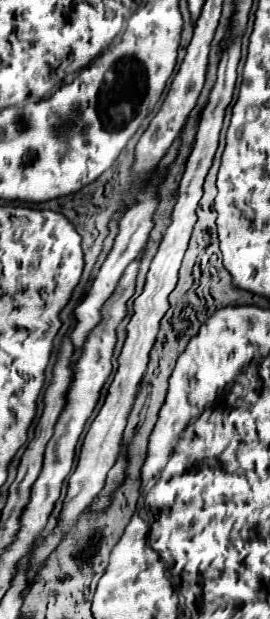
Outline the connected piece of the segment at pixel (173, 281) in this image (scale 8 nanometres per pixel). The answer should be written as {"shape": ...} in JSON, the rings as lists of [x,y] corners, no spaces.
{"shape":[[[235,41],[235,49],[227,49],[227,53],[221,55],[217,83],[215,83],[215,87],[213,87],[213,91],[209,95],[207,107],[201,113],[195,145],[193,145],[193,151],[191,151],[191,155],[187,159],[183,179],[179,183],[177,203],[175,203],[175,209],[171,213],[171,225],[167,227],[167,231],[163,235],[163,241],[161,241],[161,245],[157,249],[157,255],[155,255],[155,259],[151,263],[151,269],[149,269],[147,281],[145,281],[145,289],[133,303],[135,313],[133,313],[133,317],[131,317],[131,321],[127,325],[127,339],[125,339],[125,345],[123,345],[121,355],[119,355],[119,369],[115,373],[115,379],[113,379],[113,383],[109,387],[107,399],[105,399],[99,415],[91,423],[89,433],[85,435],[85,441],[83,441],[83,447],[81,447],[81,453],[79,453],[77,469],[69,477],[69,491],[67,491],[63,511],[61,511],[61,525],[59,525],[57,533],[43,539],[39,549],[35,551],[35,557],[31,559],[31,575],[35,575],[37,569],[41,569],[43,561],[49,557],[51,549],[55,549],[55,545],[59,545],[59,541],[67,535],[67,525],[71,525],[71,521],[75,521],[75,517],[79,517],[77,513],[83,511],[95,499],[95,495],[105,487],[107,473],[109,473],[109,469],[115,465],[115,461],[119,457],[123,429],[127,425],[127,417],[129,417],[129,411],[133,407],[133,399],[137,395],[139,381],[141,381],[141,377],[143,377],[143,373],[147,369],[149,351],[151,351],[151,347],[155,343],[155,337],[157,337],[157,331],[159,331],[159,321],[163,319],[163,315],[169,309],[167,297],[177,285],[177,271],[181,267],[181,259],[185,255],[185,249],[187,249],[187,243],[189,243],[189,237],[191,237],[191,229],[193,229],[193,225],[197,221],[195,209],[197,209],[197,203],[199,203],[199,199],[203,195],[205,175],[207,175],[207,171],[211,167],[211,161],[213,161],[213,155],[217,151],[219,131],[221,131],[221,125],[223,125],[225,109],[231,103],[231,95],[233,95],[233,87],[235,87],[235,79],[237,79],[239,55],[241,55],[241,41]]]}

